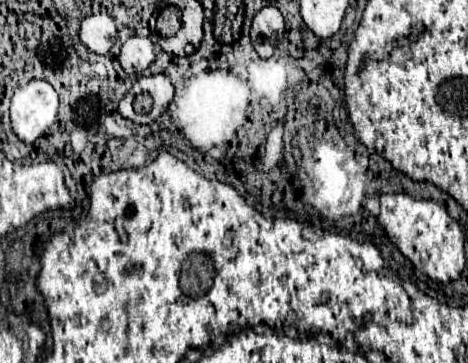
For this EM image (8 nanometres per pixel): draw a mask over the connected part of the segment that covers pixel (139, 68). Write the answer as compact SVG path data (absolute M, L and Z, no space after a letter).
M130 36L120 48L120 66L128 76L142 74L154 60L154 44L150 38Z

